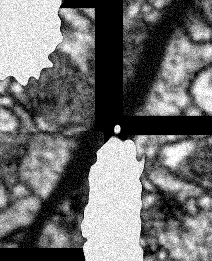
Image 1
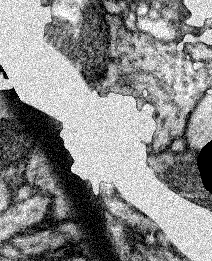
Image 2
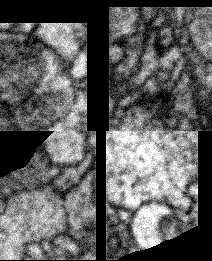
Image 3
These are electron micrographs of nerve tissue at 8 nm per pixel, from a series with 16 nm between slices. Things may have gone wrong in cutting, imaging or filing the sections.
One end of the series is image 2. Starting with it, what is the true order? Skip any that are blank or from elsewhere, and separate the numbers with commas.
2, 1, 3

